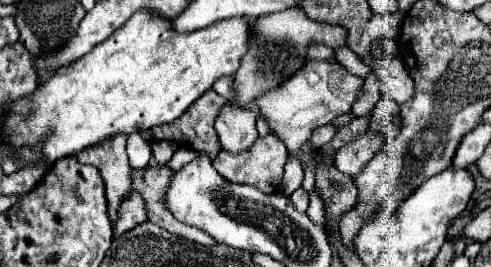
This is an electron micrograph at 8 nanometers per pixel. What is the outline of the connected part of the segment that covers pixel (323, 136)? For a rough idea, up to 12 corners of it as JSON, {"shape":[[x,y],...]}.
{"shape":[[334,124],[322,126],[310,140],[312,146],[324,146],[336,136]]}

